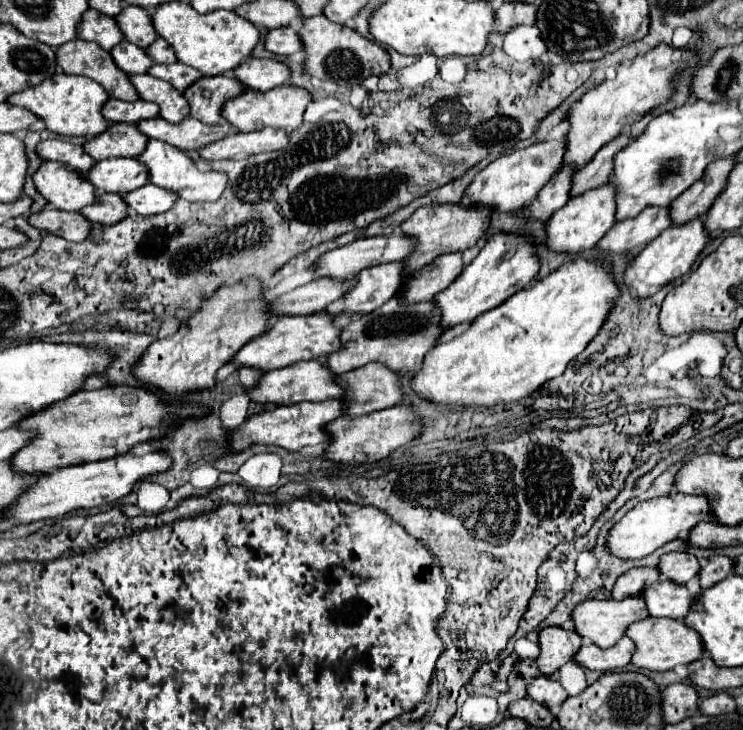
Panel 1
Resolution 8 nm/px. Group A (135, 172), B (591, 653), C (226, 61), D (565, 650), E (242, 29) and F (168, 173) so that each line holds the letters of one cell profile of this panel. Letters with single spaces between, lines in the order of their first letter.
A
B
C E
D
F

